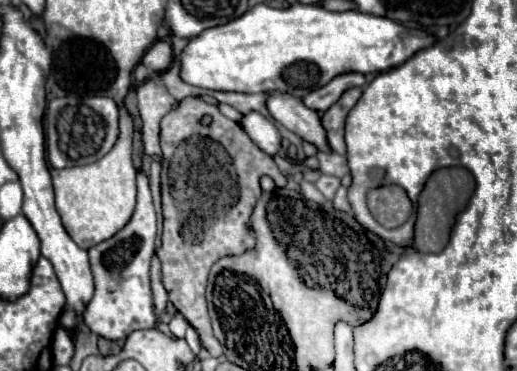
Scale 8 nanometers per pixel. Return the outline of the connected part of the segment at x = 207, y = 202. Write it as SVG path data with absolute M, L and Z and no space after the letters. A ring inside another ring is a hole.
M185 97L179 107L167 113L161 121L161 147L163 155L171 155L167 165L167 177L169 177L169 193L175 205L175 217L167 217L167 229L163 229L163 243L157 249L157 255L163 265L163 285L169 293L169 301L175 305L175 309L197 329L203 347L213 355L223 355L223 345L215 339L211 331L211 319L207 313L207 301L205 301L205 285L209 269L215 261L227 255L241 255L255 247L255 233L251 227L251 213L261 197L259 179L261 175L269 175L275 179L277 187L285 187L287 179L275 165L273 157L263 153L243 131L243 127L225 115L215 105L205 103L201 97ZM209 115L211 123L201 125L201 117Z

